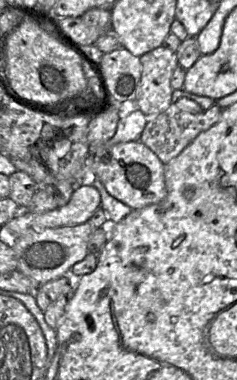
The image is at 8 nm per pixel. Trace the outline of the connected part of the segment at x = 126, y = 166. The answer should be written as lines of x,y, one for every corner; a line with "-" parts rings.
141,141
90,144
86,166
102,182
108,193
133,210
161,202
167,195
165,164

